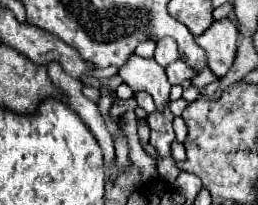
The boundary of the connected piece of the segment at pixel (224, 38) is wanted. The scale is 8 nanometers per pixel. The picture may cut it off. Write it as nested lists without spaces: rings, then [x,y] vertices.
[[[228,18],[212,22],[212,26],[204,34],[194,38],[194,42],[200,48],[204,48],[206,64],[218,78],[226,76],[226,72],[234,62],[236,38],[238,38],[238,30]]]

